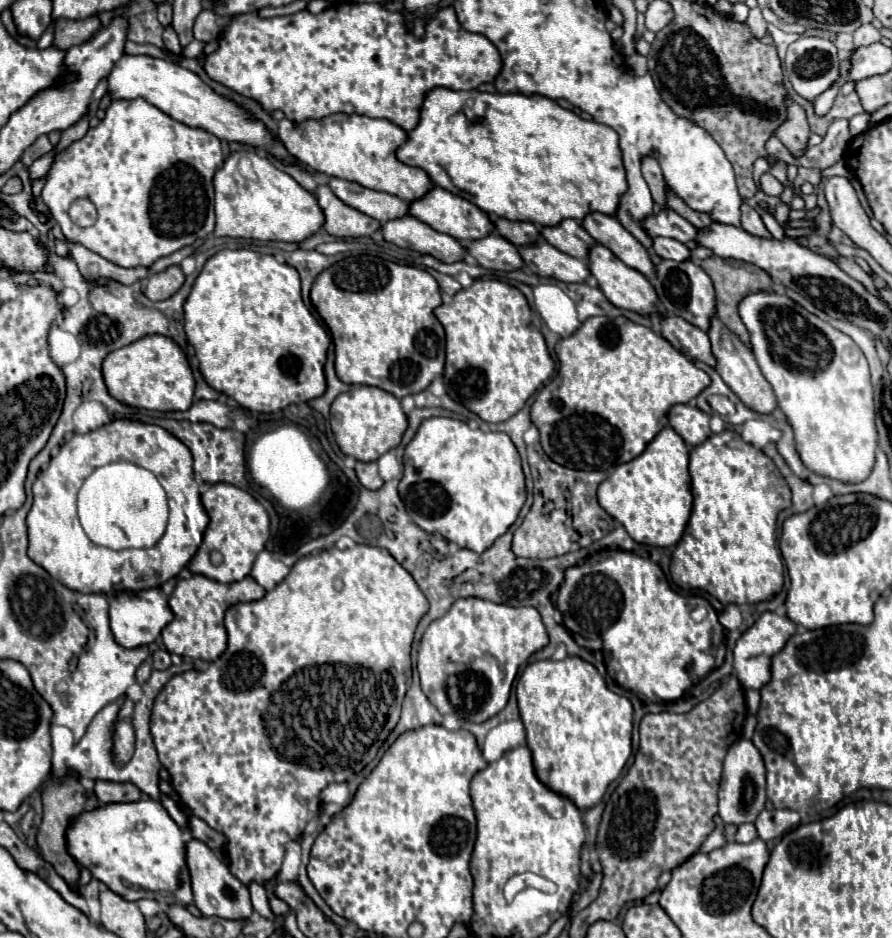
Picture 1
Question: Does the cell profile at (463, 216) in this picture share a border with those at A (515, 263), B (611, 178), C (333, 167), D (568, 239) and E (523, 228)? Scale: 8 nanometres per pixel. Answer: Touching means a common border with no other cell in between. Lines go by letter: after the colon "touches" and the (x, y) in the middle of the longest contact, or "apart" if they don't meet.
A: touches (480, 238)
B: touches (466, 199)
C: touches (422, 196)
D: apart
E: touches (494, 224)

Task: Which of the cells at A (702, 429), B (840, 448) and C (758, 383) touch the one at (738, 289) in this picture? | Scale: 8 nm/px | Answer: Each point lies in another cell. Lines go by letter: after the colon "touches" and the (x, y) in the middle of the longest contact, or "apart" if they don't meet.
A: apart
B: touches (741, 317)
C: touches (733, 332)

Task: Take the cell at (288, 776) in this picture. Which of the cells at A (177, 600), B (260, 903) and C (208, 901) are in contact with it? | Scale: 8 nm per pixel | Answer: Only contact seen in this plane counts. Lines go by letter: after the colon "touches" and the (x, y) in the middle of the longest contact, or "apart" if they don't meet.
A: touches (225, 627)
B: touches (255, 882)
C: touches (236, 876)

